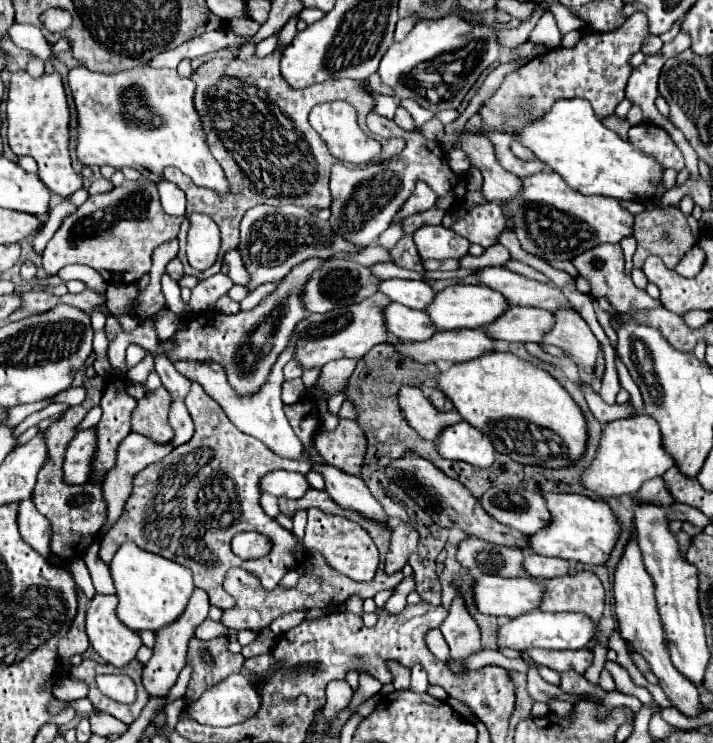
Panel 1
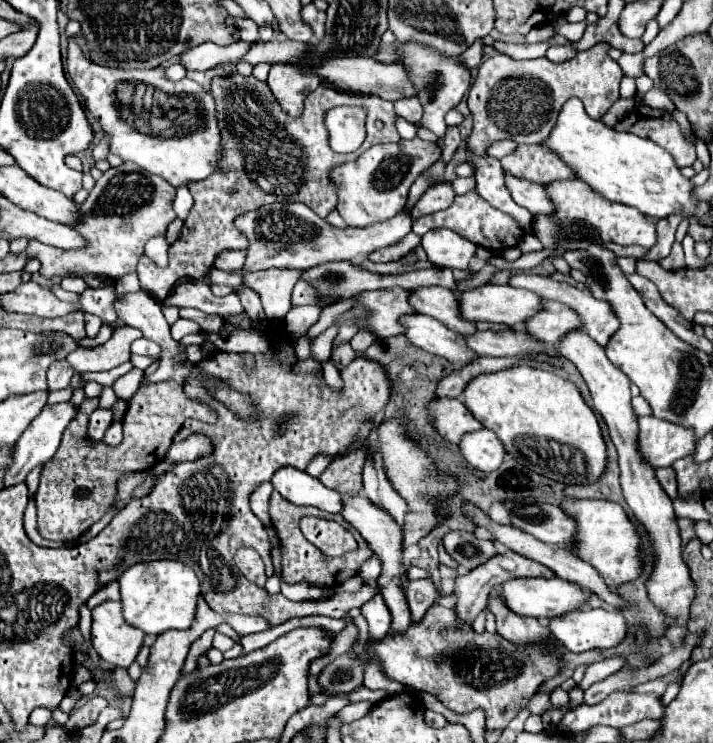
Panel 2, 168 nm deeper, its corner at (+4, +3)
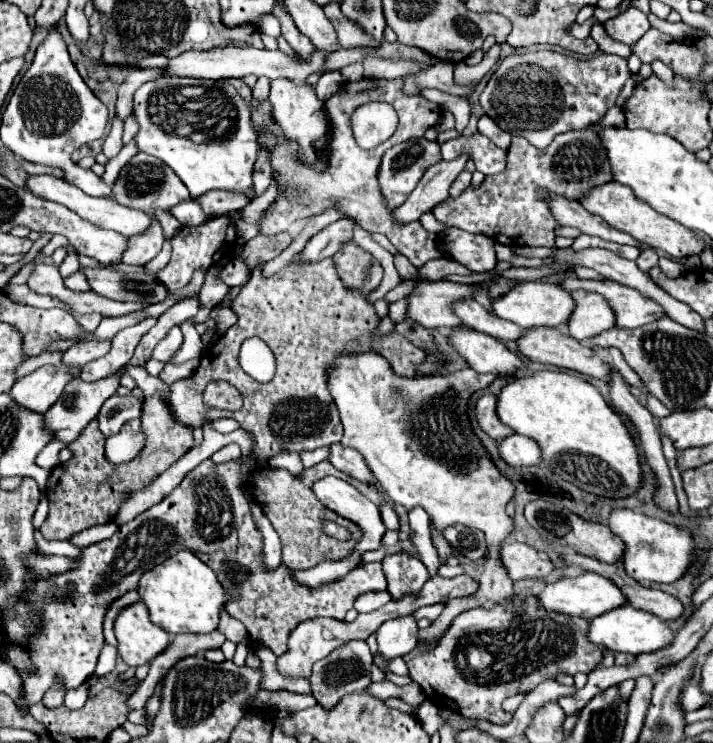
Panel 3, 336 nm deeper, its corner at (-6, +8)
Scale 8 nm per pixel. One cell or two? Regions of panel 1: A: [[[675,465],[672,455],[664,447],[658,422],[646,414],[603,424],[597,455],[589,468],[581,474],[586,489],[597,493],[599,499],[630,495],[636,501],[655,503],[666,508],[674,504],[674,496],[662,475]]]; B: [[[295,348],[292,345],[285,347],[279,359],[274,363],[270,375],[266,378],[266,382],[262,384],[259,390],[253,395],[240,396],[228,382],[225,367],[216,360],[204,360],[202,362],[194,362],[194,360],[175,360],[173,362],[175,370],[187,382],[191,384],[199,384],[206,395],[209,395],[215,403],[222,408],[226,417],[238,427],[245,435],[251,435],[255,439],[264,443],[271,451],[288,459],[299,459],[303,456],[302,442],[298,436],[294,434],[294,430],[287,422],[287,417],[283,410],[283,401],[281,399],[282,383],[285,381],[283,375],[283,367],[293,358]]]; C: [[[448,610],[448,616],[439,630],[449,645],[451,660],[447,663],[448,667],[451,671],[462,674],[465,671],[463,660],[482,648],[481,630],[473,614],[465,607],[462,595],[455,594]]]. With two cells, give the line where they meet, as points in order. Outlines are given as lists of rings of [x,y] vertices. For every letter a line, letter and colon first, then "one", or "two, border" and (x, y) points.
A: two, border (661, 476), (649, 478), (637, 490), (634, 496)
B: one
C: one

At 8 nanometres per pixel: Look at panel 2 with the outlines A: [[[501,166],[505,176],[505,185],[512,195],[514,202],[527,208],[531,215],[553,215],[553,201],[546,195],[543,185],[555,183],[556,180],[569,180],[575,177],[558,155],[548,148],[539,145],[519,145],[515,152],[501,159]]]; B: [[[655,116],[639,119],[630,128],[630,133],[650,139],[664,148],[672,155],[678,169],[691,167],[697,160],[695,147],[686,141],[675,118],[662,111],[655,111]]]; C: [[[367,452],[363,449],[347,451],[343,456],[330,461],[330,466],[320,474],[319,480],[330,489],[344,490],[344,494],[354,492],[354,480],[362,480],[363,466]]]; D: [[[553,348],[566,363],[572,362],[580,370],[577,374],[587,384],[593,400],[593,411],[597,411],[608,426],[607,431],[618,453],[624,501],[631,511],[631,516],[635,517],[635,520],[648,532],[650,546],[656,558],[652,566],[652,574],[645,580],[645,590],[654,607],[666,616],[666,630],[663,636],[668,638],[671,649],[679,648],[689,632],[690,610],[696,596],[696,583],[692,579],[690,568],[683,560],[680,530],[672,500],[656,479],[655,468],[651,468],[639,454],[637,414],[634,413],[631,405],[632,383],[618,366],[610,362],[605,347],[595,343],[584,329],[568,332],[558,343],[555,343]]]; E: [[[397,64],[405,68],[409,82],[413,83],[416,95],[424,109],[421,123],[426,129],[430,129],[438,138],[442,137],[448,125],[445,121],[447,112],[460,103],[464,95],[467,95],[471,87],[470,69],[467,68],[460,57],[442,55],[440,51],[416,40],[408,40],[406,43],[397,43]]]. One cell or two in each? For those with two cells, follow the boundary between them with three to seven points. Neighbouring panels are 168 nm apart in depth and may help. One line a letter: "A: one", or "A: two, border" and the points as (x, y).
A: two, border (503, 171), (506, 170), (518, 178), (535, 181), (542, 185)
B: one
C: one
D: one
E: one

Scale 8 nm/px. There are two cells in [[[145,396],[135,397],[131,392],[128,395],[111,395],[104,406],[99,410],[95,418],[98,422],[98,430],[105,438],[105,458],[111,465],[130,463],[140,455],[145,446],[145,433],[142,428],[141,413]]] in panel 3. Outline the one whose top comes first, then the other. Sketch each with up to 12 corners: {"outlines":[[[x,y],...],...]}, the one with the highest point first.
{"outlines":[[[111,395],[95,418],[103,435],[141,418],[145,396]],[[141,418],[106,435],[111,465],[130,463],[145,446]]]}

